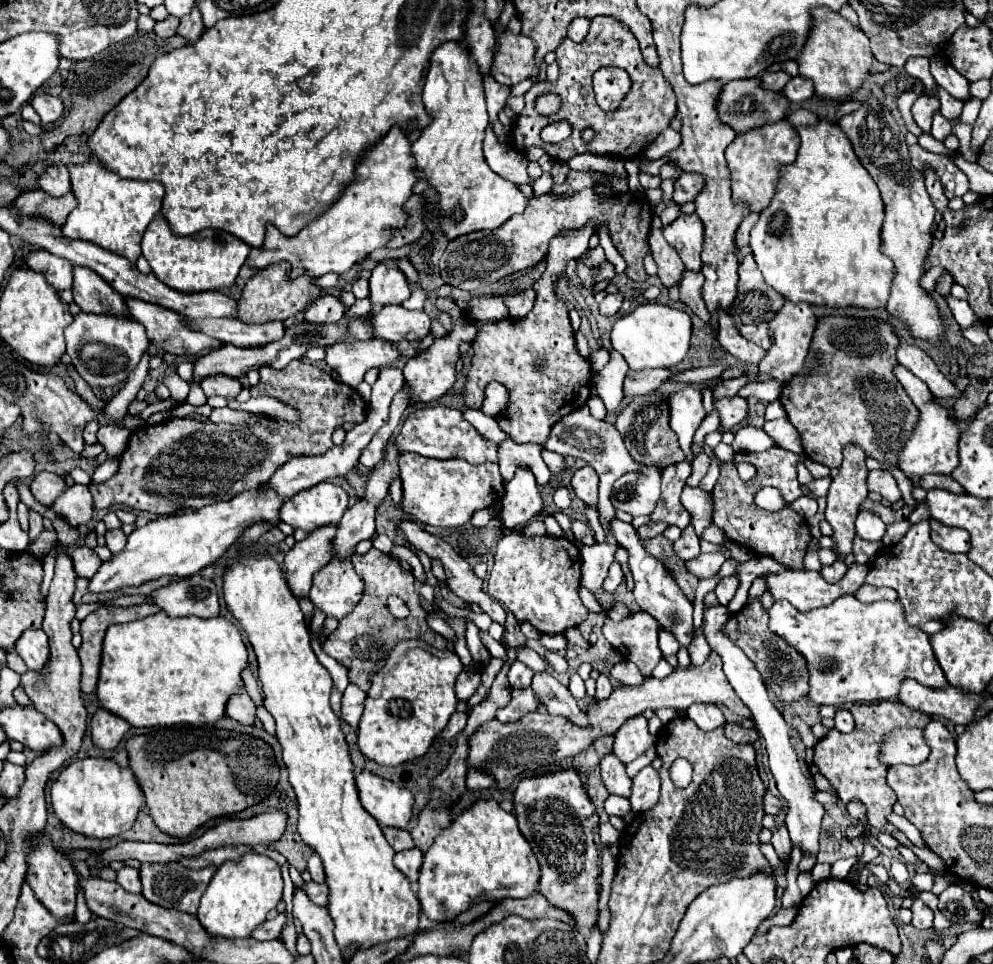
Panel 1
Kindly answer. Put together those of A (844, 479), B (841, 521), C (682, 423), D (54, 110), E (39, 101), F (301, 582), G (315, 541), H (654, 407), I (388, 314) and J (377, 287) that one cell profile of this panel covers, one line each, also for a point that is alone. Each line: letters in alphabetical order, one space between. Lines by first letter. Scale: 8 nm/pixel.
A B
C
D E
F G
H
I
J

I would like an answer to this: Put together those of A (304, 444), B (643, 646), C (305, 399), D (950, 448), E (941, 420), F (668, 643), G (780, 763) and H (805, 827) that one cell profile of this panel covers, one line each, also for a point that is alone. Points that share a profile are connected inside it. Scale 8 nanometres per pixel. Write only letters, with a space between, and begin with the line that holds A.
A C
B
D E
F
G H

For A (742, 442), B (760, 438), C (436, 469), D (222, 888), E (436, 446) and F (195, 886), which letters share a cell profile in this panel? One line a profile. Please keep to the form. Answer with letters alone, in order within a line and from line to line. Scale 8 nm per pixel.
A B
C
D
E
F

